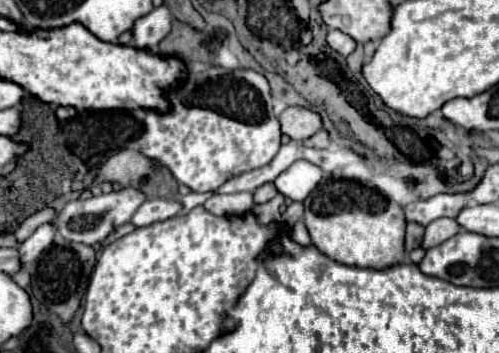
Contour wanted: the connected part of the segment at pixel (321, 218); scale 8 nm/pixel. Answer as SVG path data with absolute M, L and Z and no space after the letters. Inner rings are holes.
M324 176L304 200L304 224L312 244L328 258L360 268L388 268L404 260L404 212L402 206L384 198L374 188Z

